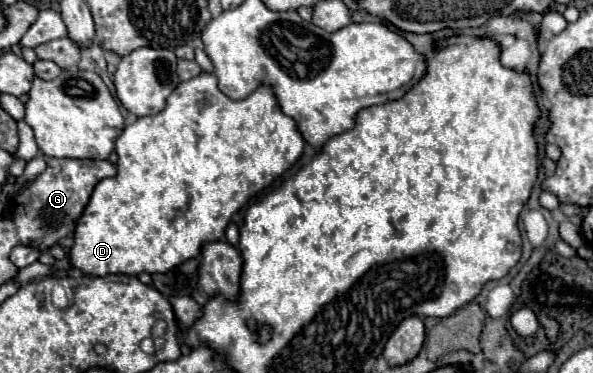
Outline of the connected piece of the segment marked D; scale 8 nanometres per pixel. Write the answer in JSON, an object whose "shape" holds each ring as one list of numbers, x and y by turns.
{"shape":[[202,72,198,78,180,82,178,88,174,90,174,94,170,94,166,108,154,116,142,116,138,118,134,124,126,126,124,132,118,136,116,140,116,152,118,152,118,174,112,180,102,180,96,184,90,202,86,204,82,216,76,220,76,230,74,230,74,244,70,248,70,264,74,268,78,268,82,274,86,276,106,276,110,272,122,272,122,274,132,274,138,276,140,272,150,272,150,274,164,274,180,264,184,264,190,258,198,258,202,254,202,246,206,242,218,242,224,238,226,234,226,226,232,218,234,212,238,212,242,206,248,204,250,198,254,198,258,192,262,192,264,188,272,186,274,180,278,180,302,154,304,148,304,140,298,134,298,128,294,124,294,120,286,114,282,114,274,94,270,88,260,86,254,94,250,94,244,100,230,100,226,98,220,90,218,90,218,80,214,74,206,74]]}

